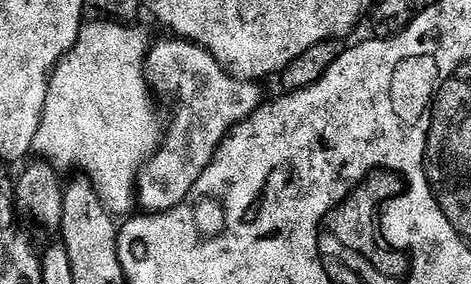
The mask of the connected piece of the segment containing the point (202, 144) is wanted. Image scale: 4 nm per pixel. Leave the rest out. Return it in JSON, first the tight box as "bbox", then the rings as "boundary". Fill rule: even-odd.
{"bbox":[138,39,262,214],"boundary":[[[171,39],[172,41],[158,40],[151,46],[147,59],[147,78],[152,91],[157,98],[162,99],[162,77],[166,85],[165,102],[171,103],[180,95],[182,103],[186,105],[190,127],[192,123],[198,123],[194,129],[180,129],[184,137],[178,137],[178,129],[166,129],[163,144],[155,153],[155,157],[147,163],[146,168],[138,180],[138,201],[145,205],[149,214],[165,214],[174,210],[174,203],[186,195],[186,189],[195,188],[194,179],[200,179],[203,175],[202,167],[206,167],[206,161],[210,160],[210,153],[214,152],[214,145],[222,135],[228,121],[234,121],[245,113],[250,117],[250,111],[256,111],[262,104],[259,84],[256,81],[238,80],[230,76],[223,66],[201,45],[194,45],[183,39]],[[224,105],[224,109],[220,109]],[[230,107],[230,113],[226,111]]]}

